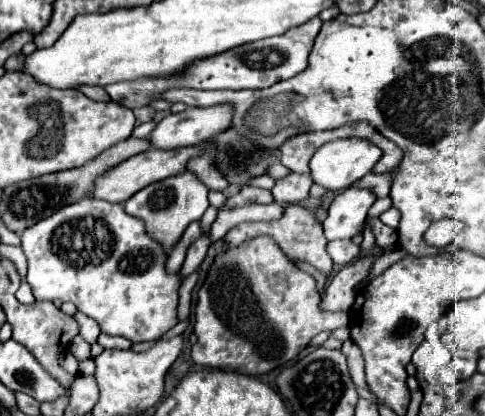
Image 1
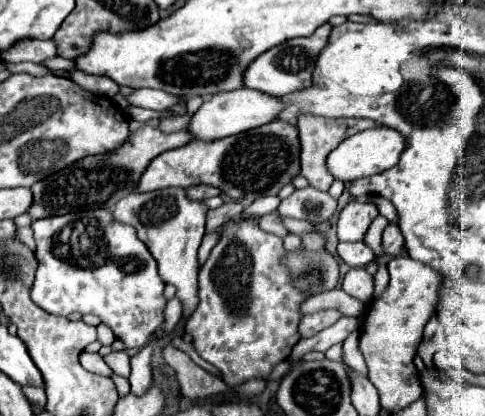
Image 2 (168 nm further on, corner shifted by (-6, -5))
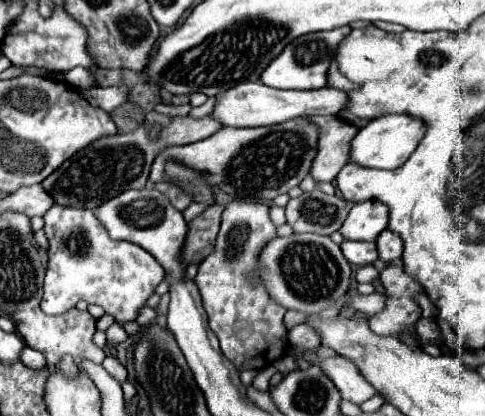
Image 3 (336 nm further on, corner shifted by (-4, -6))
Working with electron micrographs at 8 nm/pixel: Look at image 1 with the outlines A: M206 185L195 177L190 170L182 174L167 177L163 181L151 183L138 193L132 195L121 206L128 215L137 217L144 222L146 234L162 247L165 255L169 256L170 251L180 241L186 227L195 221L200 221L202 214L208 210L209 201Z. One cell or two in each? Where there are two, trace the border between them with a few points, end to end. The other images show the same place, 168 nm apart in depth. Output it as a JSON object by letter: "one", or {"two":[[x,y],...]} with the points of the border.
{"A":"one"}

